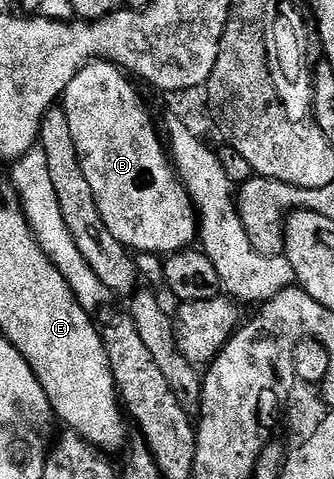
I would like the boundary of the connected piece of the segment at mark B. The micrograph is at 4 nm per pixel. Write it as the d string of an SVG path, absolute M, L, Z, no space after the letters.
M90 61L65 88L63 108L67 124L71 127L71 135L75 135L75 151L79 155L83 175L91 186L91 195L95 195L95 207L99 207L99 215L103 215L103 223L107 223L107 231L111 231L111 235L115 235L115 239L130 251L158 255L179 253L198 240L197 210L185 192L166 146L165 149L161 146L153 117L141 102L136 87L117 66L107 61Z

